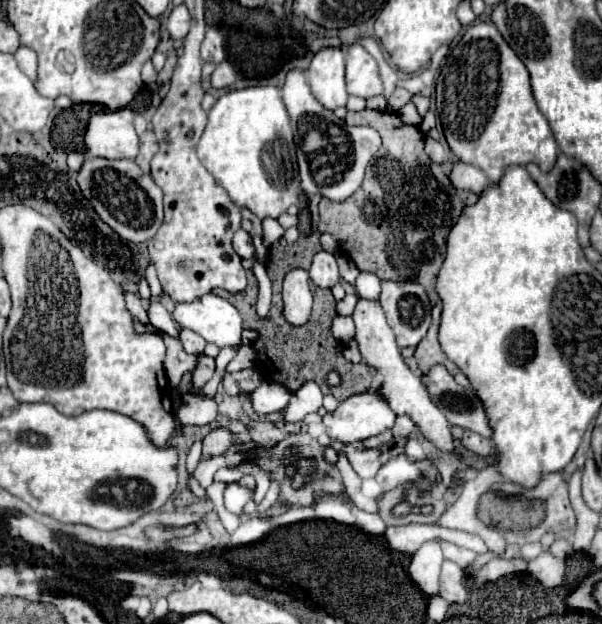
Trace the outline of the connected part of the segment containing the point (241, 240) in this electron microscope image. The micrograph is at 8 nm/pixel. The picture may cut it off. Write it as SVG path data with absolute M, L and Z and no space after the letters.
M237 230L233 236L233 248L241 258L253 258L255 256L255 248L253 248L253 238L249 232L245 230Z

